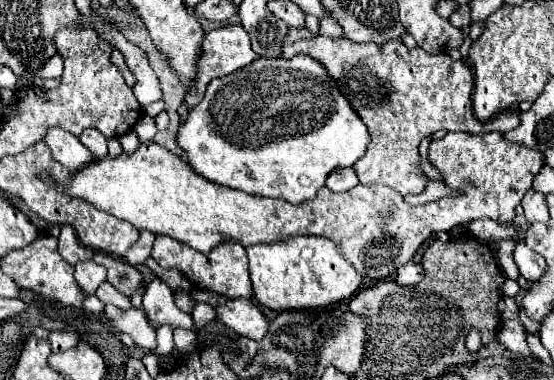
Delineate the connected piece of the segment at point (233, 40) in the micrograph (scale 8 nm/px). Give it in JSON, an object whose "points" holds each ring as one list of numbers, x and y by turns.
{"points":[[241,24,223,26,207,32,203,40,203,58,199,62,199,78,197,78,197,94,205,92,205,86,213,78,227,76,247,64,251,64,257,54,251,50,249,34]]}

